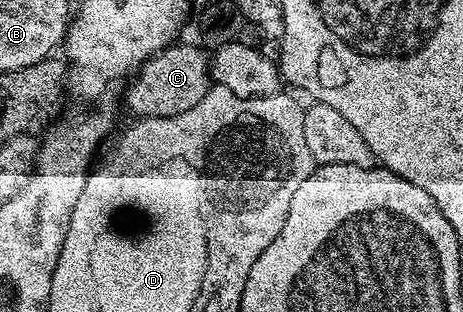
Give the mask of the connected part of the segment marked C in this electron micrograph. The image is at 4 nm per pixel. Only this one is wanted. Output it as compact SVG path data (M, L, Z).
M172 44L160 54L153 55L130 79L127 106L135 113L136 119L181 116L181 112L197 108L197 104L201 104L208 90L212 89L213 79L209 73L208 55L203 55L204 51L198 45L179 45Z

